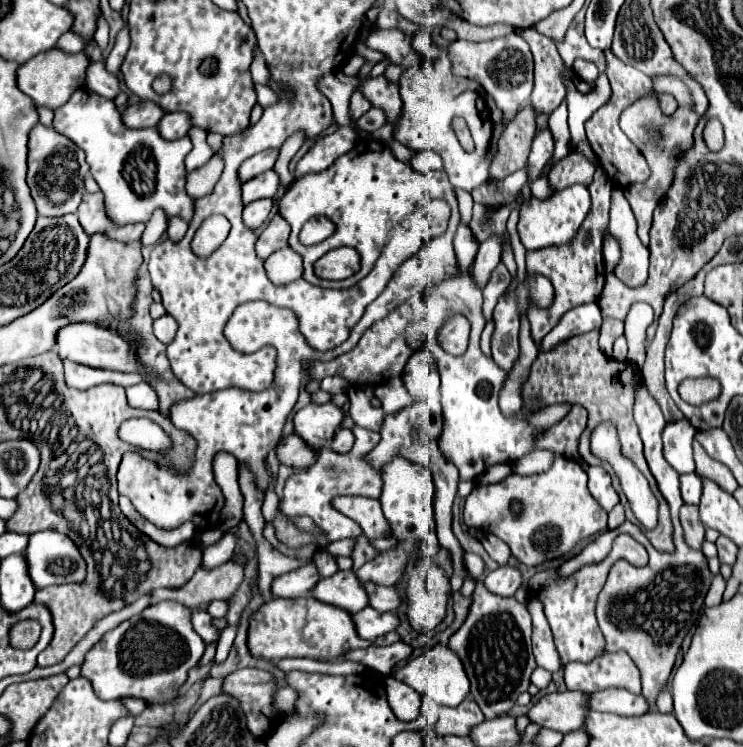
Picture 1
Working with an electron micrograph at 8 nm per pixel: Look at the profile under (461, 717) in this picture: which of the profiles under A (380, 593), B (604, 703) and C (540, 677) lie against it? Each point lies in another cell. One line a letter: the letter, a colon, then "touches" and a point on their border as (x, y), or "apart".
A: apart
B: apart
C: apart

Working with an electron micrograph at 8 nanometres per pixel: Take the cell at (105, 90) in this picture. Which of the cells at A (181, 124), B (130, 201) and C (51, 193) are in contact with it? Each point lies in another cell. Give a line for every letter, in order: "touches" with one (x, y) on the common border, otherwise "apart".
A: apart
B: touches (97, 93)
C: apart

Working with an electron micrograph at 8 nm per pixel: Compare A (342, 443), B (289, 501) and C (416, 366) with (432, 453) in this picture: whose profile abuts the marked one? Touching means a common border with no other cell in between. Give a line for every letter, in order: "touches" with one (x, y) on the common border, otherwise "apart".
A: apart
B: touches (371, 451)
C: touches (428, 404)

